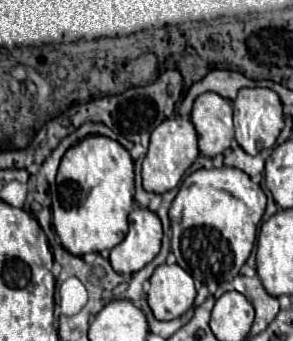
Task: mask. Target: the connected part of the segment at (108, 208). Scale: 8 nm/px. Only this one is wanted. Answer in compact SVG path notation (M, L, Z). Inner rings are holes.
M85 136L61 158L57 198L53 198L53 228L63 248L75 256L103 252L117 246L127 234L127 216L133 206L135 182L129 152L107 136Z

